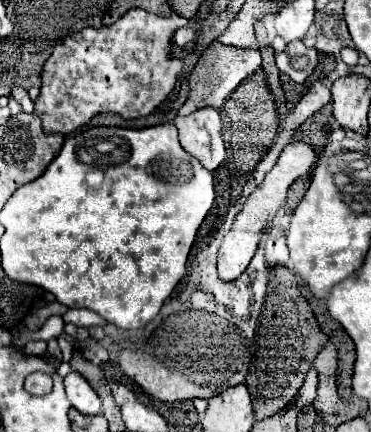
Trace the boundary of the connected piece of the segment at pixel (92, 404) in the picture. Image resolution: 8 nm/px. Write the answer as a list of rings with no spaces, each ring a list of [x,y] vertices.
[[[70,372],[64,378],[64,386],[66,386],[68,400],[72,402],[72,406],[78,412],[82,412],[86,416],[102,414],[102,404],[100,404],[98,394],[92,390],[92,386],[78,372]]]

